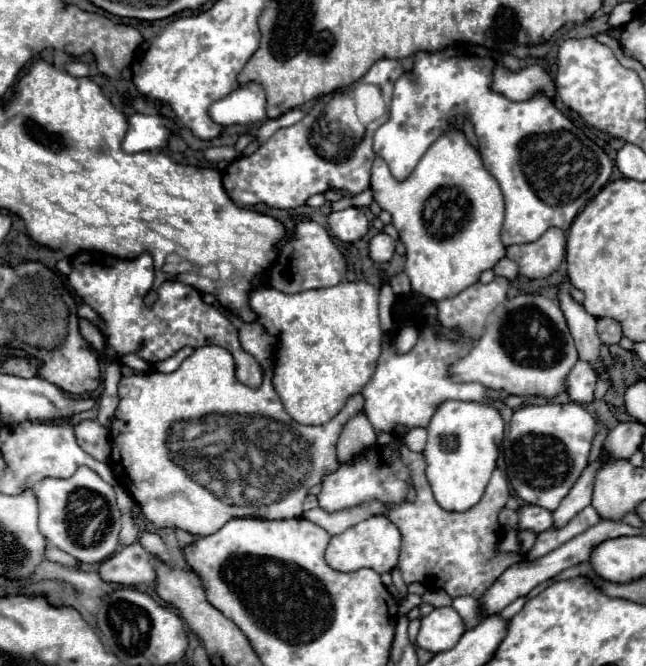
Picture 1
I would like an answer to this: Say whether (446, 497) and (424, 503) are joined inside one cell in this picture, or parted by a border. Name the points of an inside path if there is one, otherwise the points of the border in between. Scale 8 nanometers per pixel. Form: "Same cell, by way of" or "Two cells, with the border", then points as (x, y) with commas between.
Two cells, with the border (426, 475), (433, 496), (443, 510), (465, 512), (465, 510), (469, 510), (472, 507)

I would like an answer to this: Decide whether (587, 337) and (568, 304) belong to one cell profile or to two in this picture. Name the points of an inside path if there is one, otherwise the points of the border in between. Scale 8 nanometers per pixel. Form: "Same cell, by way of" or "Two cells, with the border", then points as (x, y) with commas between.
Same cell, by way of (577, 322)

